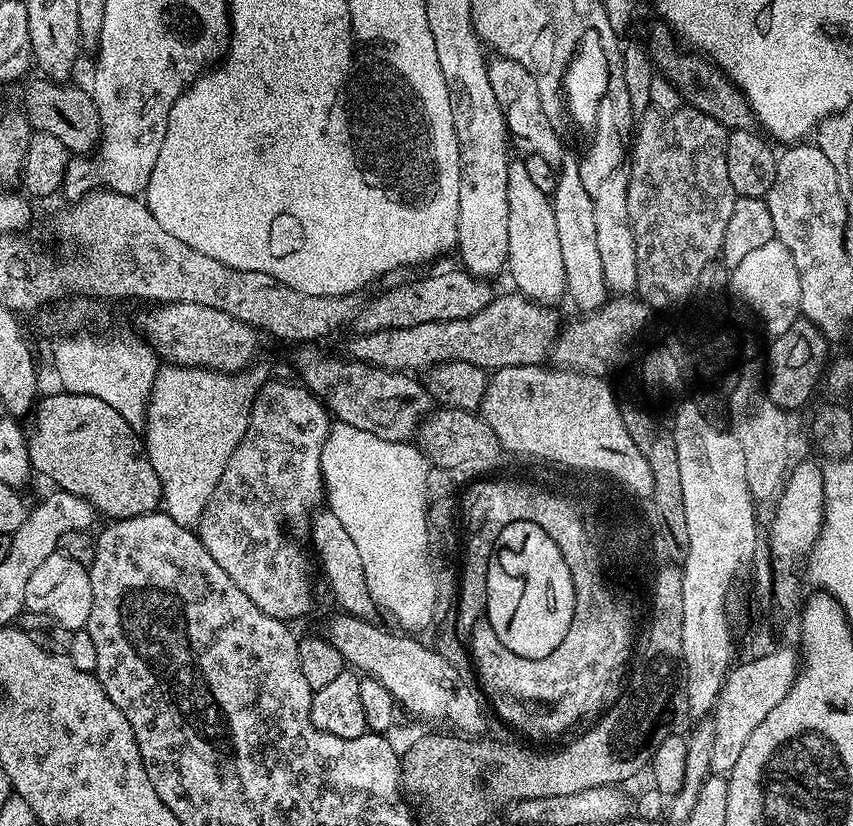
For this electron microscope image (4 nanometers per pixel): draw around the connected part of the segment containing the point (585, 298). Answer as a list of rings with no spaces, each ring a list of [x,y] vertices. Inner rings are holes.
[[[565,159],[559,165],[556,188],[550,194],[554,222],[558,229],[558,243],[562,249],[562,266],[566,270],[566,292],[581,313],[595,312],[608,303],[610,293],[602,275],[602,258],[598,254],[598,230],[594,227],[594,202],[582,186],[579,166],[575,159]]]

